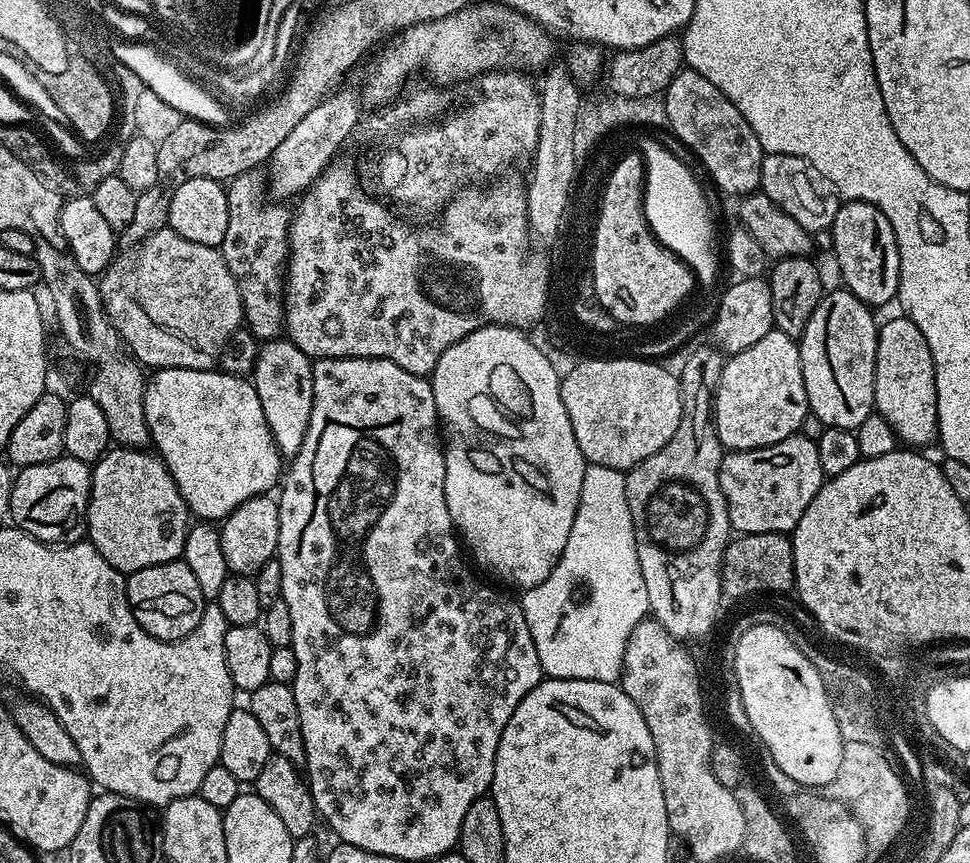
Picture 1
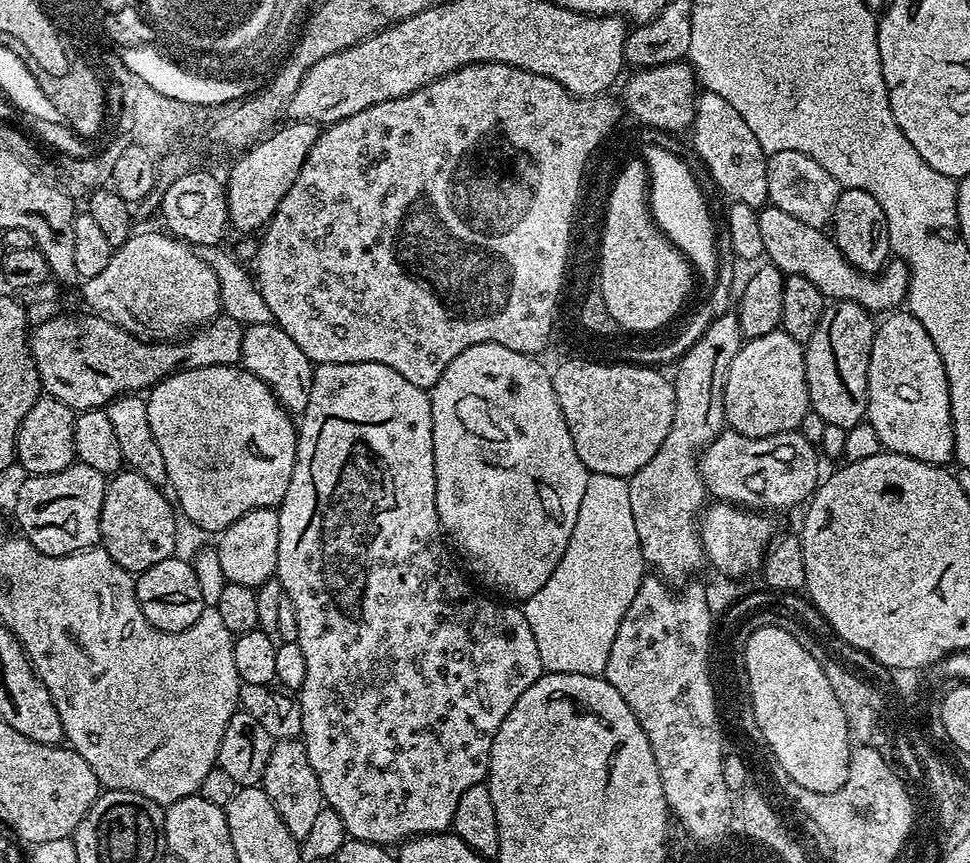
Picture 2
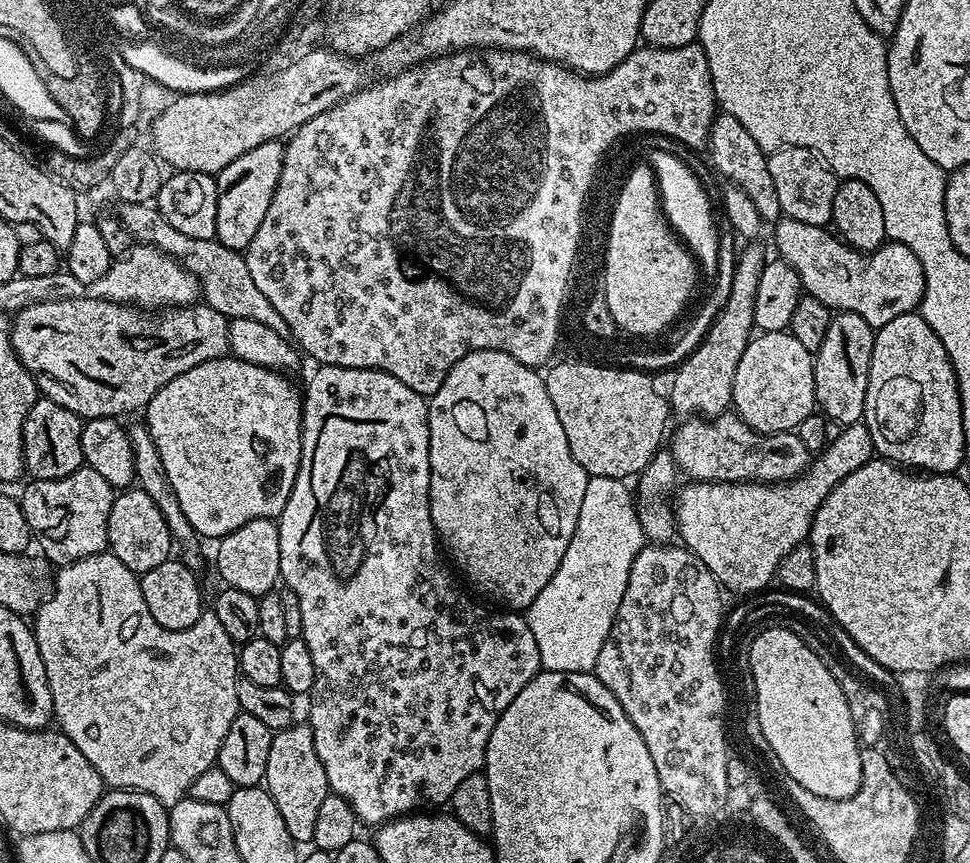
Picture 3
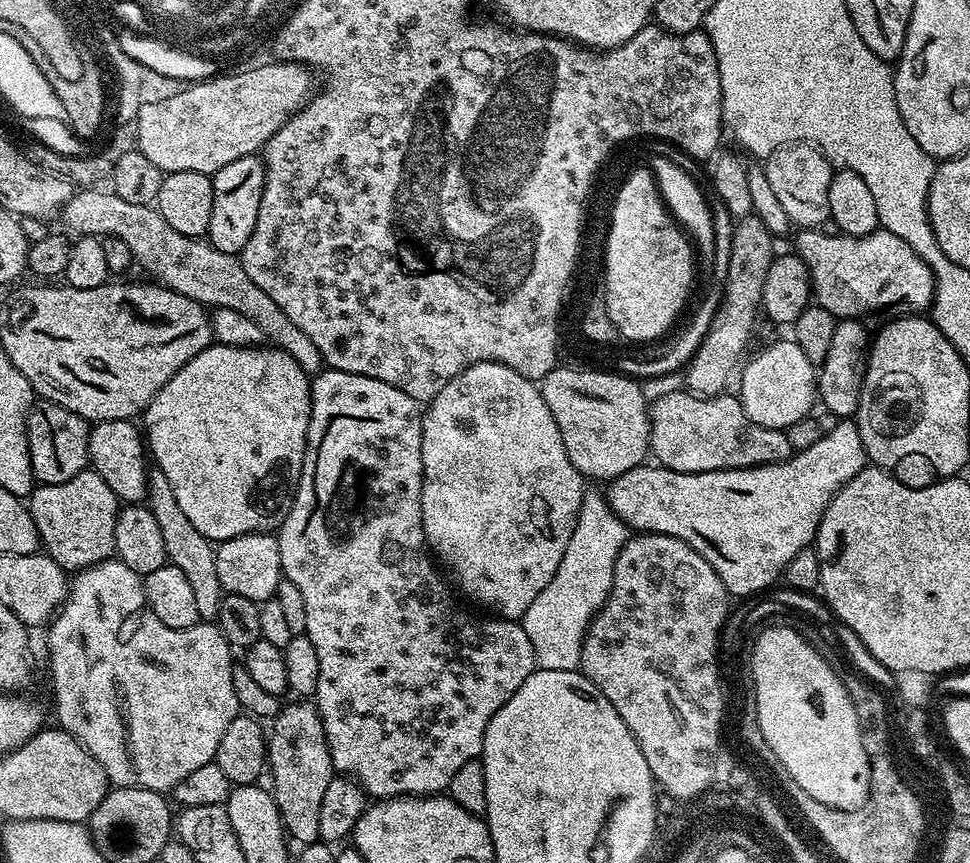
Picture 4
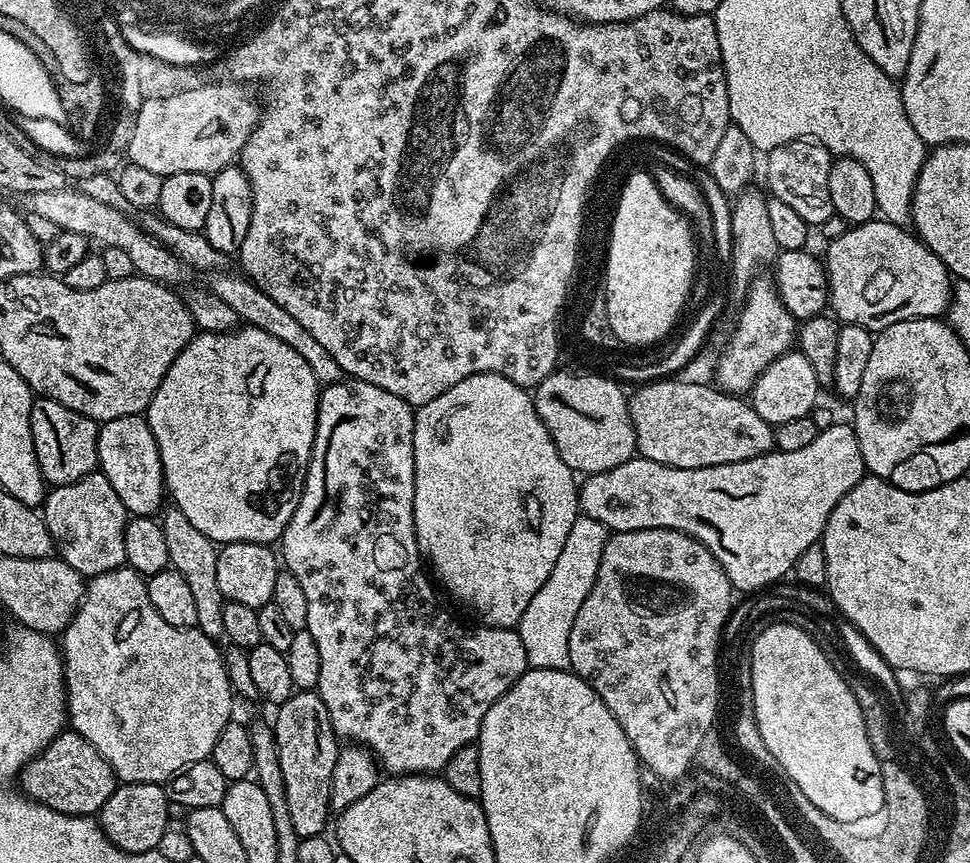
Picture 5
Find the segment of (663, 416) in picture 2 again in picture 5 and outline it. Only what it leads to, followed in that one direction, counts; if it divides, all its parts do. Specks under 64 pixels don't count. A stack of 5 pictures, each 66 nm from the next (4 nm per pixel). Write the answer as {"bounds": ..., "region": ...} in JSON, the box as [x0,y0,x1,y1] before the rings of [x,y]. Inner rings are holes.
{"bounds":[534,370,637,474],"region":[[[557,370],[541,384],[535,385],[534,399],[538,418],[550,430],[550,438],[554,438],[554,446],[572,471],[577,474],[591,474],[593,472],[609,472],[614,466],[622,466],[622,462],[633,459],[637,455],[636,435],[632,419],[628,413],[629,397],[619,383],[609,379],[607,375],[577,374],[572,370]]]}

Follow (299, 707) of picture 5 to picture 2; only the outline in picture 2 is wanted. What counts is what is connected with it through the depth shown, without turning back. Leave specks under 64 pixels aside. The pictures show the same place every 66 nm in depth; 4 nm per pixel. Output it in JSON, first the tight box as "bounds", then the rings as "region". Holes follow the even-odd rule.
{"bounds":[262,739,326,842],"region":[[[303,739],[277,740],[273,743],[270,762],[266,762],[262,787],[270,802],[274,802],[278,818],[286,822],[286,830],[290,830],[297,842],[303,842],[306,834],[310,834],[318,814],[326,807],[322,786],[318,786],[318,774],[314,774],[314,766],[310,766],[310,758],[306,758]]]}

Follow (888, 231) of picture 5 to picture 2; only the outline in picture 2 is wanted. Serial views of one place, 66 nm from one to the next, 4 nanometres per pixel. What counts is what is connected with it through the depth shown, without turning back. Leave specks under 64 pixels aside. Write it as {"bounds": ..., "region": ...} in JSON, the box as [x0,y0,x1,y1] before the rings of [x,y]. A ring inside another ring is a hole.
{"bounds":[757,206,908,314],"region":[[[771,206],[759,209],[757,218],[759,233],[762,234],[763,255],[779,272],[789,276],[801,276],[809,279],[829,301],[849,300],[861,304],[869,314],[888,314],[899,309],[908,299],[908,268],[899,258],[889,259],[888,263],[875,274],[859,272],[848,259],[841,254],[836,241],[806,222],[786,214]]]}

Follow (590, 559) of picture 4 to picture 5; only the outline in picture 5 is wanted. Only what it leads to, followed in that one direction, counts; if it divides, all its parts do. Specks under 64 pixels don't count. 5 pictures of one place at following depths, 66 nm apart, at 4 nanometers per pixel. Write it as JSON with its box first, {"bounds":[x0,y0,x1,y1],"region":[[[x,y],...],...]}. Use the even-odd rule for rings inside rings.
{"bounds":[518,514,609,669],"region":[[[583,514],[576,517],[574,526],[570,526],[566,546],[562,546],[562,554],[558,554],[558,562],[554,562],[550,578],[546,578],[546,582],[542,582],[542,590],[530,598],[530,606],[526,606],[526,614],[522,614],[518,625],[531,667],[571,669],[570,630],[578,610],[586,602],[586,594],[590,594],[594,586],[609,535],[609,529],[602,522]]]}

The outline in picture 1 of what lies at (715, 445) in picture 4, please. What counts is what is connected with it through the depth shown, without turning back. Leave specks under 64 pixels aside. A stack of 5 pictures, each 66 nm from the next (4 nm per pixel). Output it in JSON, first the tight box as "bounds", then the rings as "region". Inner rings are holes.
{"bounds":[719,434,826,534],"region":[[[799,434],[765,448],[732,450],[721,455],[719,476],[722,494],[728,500],[728,522],[731,531],[736,534],[750,532],[792,533],[796,529],[798,518],[802,518],[806,506],[810,506],[814,494],[818,494],[821,484],[826,479],[822,462],[819,461],[817,441],[807,440],[805,436]]]}

